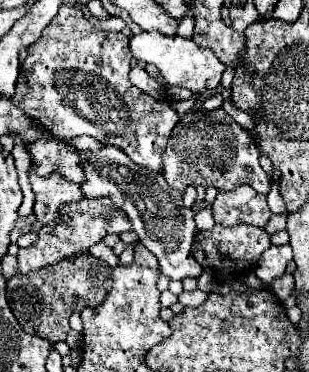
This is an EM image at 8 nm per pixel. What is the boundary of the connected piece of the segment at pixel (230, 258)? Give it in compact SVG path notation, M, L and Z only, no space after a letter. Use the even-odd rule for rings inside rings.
M215 225L209 231L199 231L197 235L197 247L205 251L211 263L211 273L215 275L229 275L229 273L241 273L251 269L261 253L271 247L271 237L265 233L263 227L253 227L253 225L235 225L235 227L221 227Z

